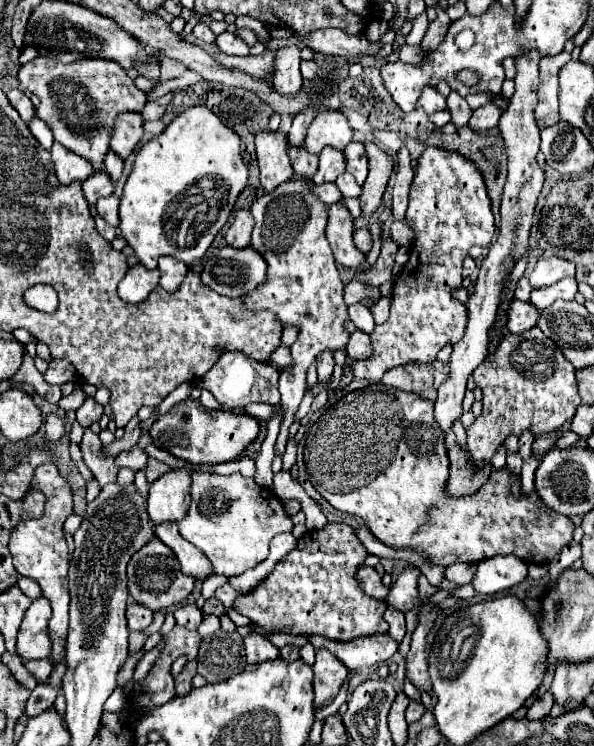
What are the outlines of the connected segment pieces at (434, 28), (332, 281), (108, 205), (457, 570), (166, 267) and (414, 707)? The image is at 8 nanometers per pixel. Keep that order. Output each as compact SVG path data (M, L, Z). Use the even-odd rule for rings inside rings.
M436 6L436 12L438 12L438 18L434 22L430 22L430 26L428 26L428 30L422 38L422 44L420 44L420 48L424 52L436 50L438 44L444 40L446 32L448 32L448 26L450 26L450 18L446 16L446 12L440 6Z
M288 180L288 182L284 182L284 186L278 186L272 194L260 196L252 204L252 216L256 220L254 232L252 232L252 246L264 256L264 260L268 264L268 280L266 280L266 284L258 286L254 292L246 294L242 298L242 302L250 310L272 310L274 314L278 314L282 326L300 326L298 340L292 344L294 366L286 368L282 372L282 376L280 376L280 394L282 394L280 406L284 408L284 420L282 420L280 434L278 434L278 440L276 440L276 454L278 456L282 456L284 450L286 450L290 424L294 422L294 416L298 412L298 404L300 404L300 400L302 400L302 396L306 392L306 370L308 370L308 366L314 362L314 358L320 352L346 348L346 344L350 340L350 334L344 328L344 320L348 320L348 306L344 304L344 298L342 298L344 284L342 284L342 280L338 276L330 244L328 244L326 236L324 236L328 212L326 212L326 204L320 202L308 190L312 186L314 184L310 180L306 180L306 182Z
M114 194L108 196L108 198L100 198L100 202L96 202L98 214L112 226L120 224L120 220L118 220L118 204L120 204L120 200Z
M454 564L446 568L444 578L454 582L456 586L464 586L464 584L470 584L474 572L476 572L476 564Z
M162 256L158 260L158 270L160 270L160 286L168 292L176 292L188 272L188 266L176 258Z
M410 702L410 706L408 706L408 710L406 710L406 722L410 724L410 722L416 722L416 720L420 720L422 718L422 714L424 714L424 704L420 704L420 702Z

